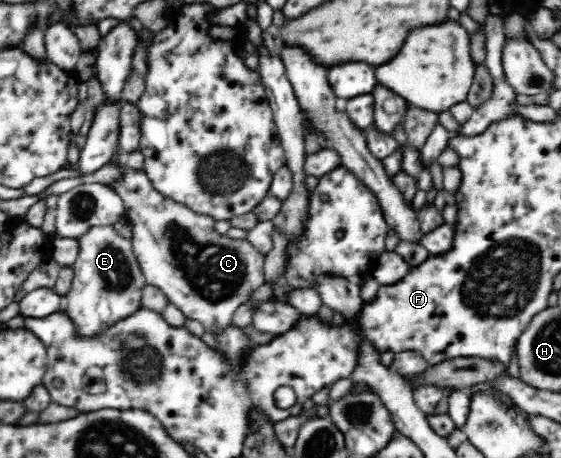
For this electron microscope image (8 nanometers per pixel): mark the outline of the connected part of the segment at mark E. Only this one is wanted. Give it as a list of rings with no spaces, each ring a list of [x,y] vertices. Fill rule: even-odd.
[[[92,225],[84,235],[76,237],[76,243],[79,253],[71,265],[74,277],[70,291],[65,295],[68,303],[65,312],[73,319],[77,333],[90,337],[141,307],[145,277],[134,254],[131,238],[122,237],[113,225]]]

